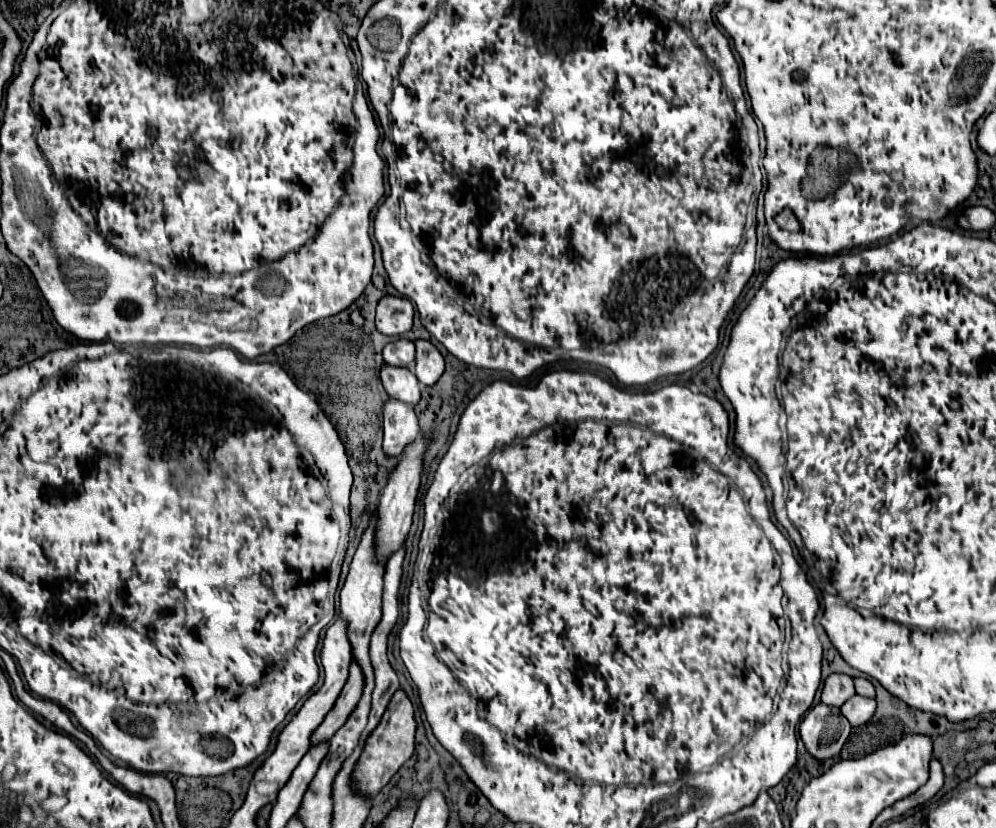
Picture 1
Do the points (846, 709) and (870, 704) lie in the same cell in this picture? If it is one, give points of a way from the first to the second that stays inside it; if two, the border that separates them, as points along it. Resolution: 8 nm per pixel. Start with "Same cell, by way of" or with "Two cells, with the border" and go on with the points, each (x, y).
Same cell, by way of (862, 711)

